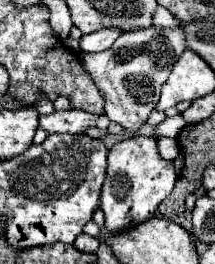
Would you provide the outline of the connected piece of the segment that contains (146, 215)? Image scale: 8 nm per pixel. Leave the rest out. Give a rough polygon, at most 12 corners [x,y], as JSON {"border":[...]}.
{"border":[[150,136],[108,152],[106,230],[156,216],[176,184]]}

